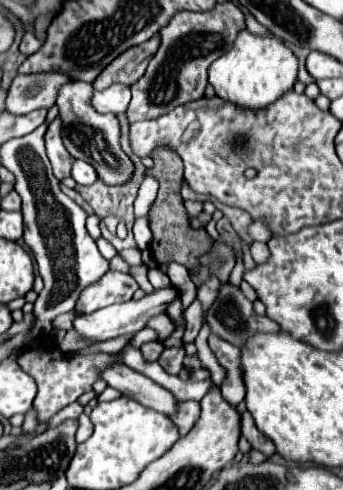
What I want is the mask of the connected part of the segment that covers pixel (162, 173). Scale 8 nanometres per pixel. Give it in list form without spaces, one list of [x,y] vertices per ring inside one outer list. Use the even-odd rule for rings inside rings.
[[[162,145],[162,147],[156,147],[150,157],[154,161],[154,167],[146,169],[146,177],[154,177],[160,183],[158,197],[150,209],[150,215],[148,215],[148,223],[150,223],[150,229],[154,235],[154,239],[150,243],[150,253],[162,271],[166,271],[166,263],[170,263],[170,261],[182,263],[184,267],[188,267],[192,271],[198,265],[198,257],[210,249],[212,239],[208,237],[206,229],[192,229],[188,225],[186,209],[184,209],[184,203],[180,197],[180,185],[182,185],[180,155],[172,147]]]

